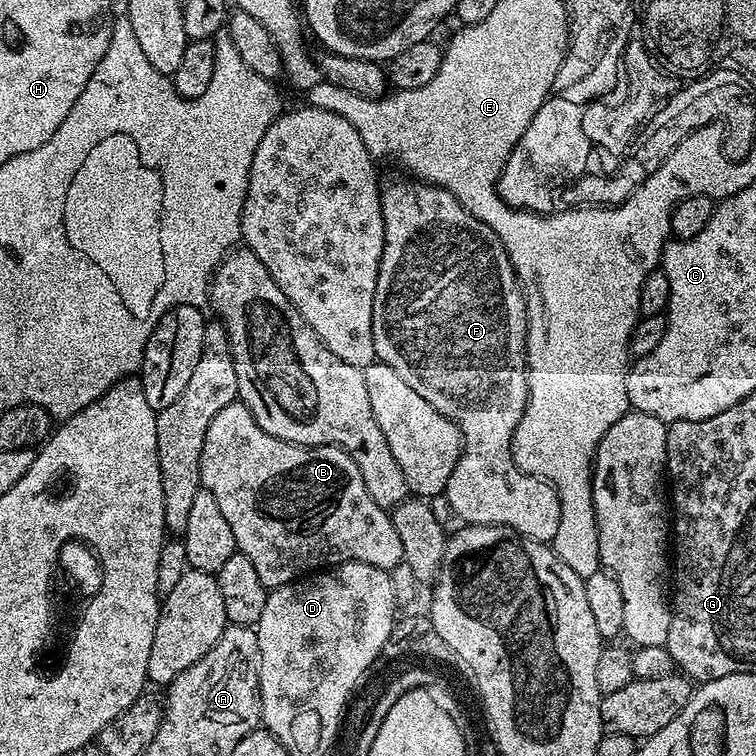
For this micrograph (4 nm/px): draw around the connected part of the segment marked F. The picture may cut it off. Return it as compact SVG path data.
M415 178L403 179L394 181L389 188L387 185L380 198L384 215L384 253L378 270L378 286L374 290L372 329L376 360L398 370L398 375L406 381L406 386L411 386L421 398L426 398L426 402L430 402L430 406L434 406L434 410L438 410L438 414L442 414L458 426L462 437L460 457L450 474L446 489L446 497L448 496L448 504L452 507L453 514L461 516L464 524L504 524L526 538L551 545L552 539L558 534L558 522L562 518L562 506L556 488L547 480L540 480L536 476L521 472L512 457L512 435L514 430L518 430L518 422L522 422L528 401L526 334L530 317L528 301L523 288L520 287L520 280L506 254L506 246L502 246L502 238L498 238L498 234L494 234L494 230L486 226L486 222L474 218L470 210L462 207L458 198L454 198L454 194L438 187L437 184L425 184L424 181Z

